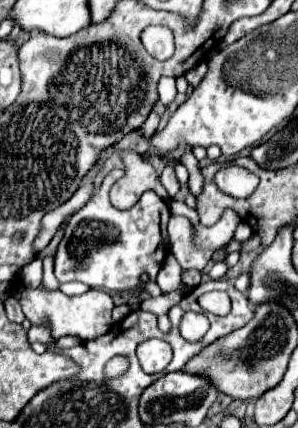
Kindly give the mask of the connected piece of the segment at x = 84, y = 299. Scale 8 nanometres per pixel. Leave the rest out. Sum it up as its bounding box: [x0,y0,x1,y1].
[19,287,113,341]

